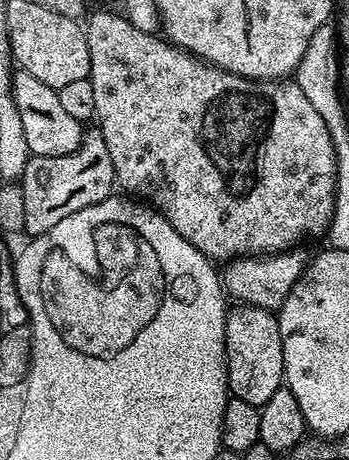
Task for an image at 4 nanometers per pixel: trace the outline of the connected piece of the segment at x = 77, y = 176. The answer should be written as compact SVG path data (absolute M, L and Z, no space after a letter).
M87 130L81 145L72 153L64 153L64 157L33 156L24 169L20 186L24 193L24 231L30 237L48 233L52 225L64 221L71 213L111 198L110 190L115 190L116 180L102 132Z

